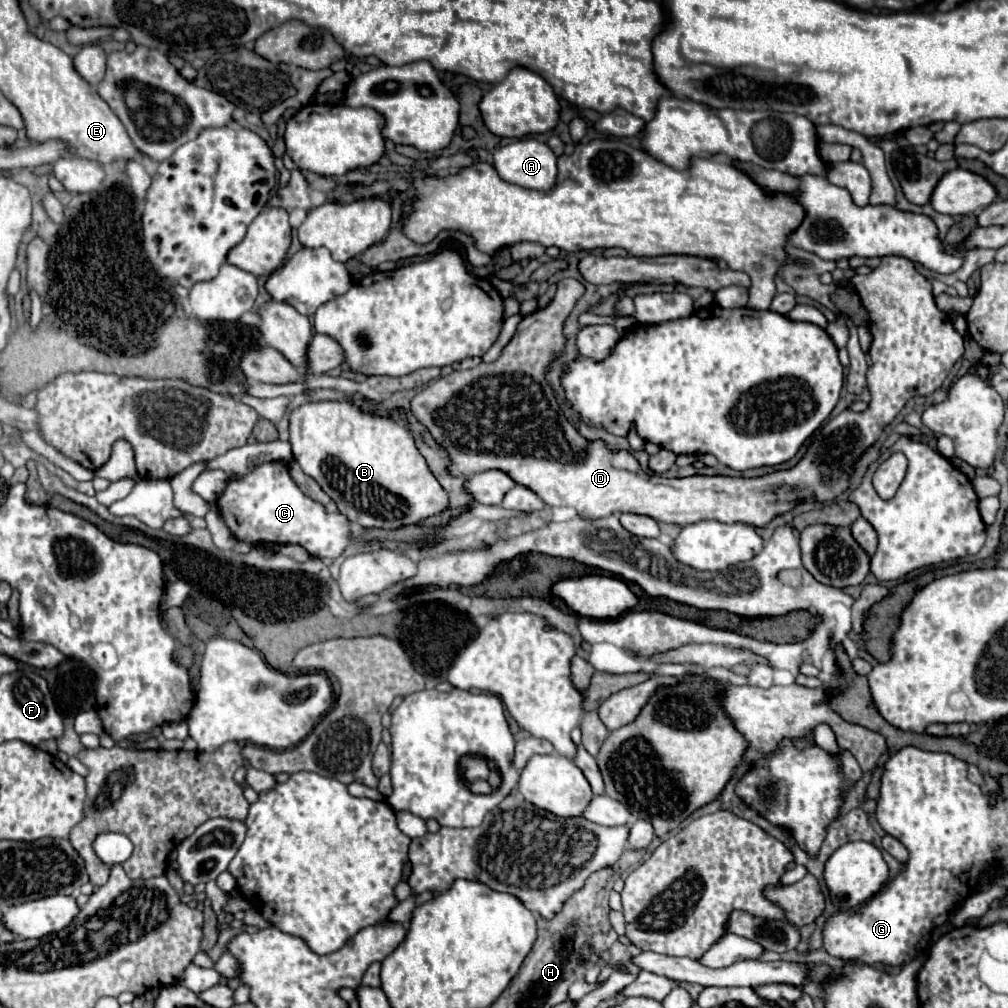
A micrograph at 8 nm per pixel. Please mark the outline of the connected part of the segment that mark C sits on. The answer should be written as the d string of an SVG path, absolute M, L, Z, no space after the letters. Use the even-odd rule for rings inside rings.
M280 461L262 463L248 475L230 479L216 503L230 533L240 541L258 547L294 543L304 547L312 557L336 559L354 537L354 525L342 513L328 513L322 503L304 495L288 475L286 463Z

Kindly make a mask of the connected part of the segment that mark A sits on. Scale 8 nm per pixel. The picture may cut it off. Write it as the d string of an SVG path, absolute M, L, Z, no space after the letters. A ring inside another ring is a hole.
M518 139L514 143L508 143L504 147L498 147L494 151L494 169L498 175L514 185L526 187L526 189L552 189L552 181L556 181L556 155L546 143L540 143L536 139Z

